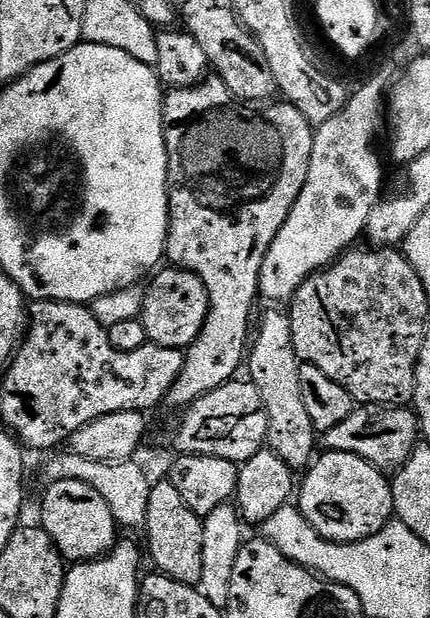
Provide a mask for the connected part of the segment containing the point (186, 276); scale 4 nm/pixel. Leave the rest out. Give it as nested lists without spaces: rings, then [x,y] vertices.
[[[180,268],[165,269],[158,269],[148,283],[150,286],[144,287],[145,299],[141,305],[139,320],[145,329],[146,339],[152,345],[185,352],[189,346],[195,344],[205,327],[209,315],[207,288],[203,288],[203,280],[198,274]]]

